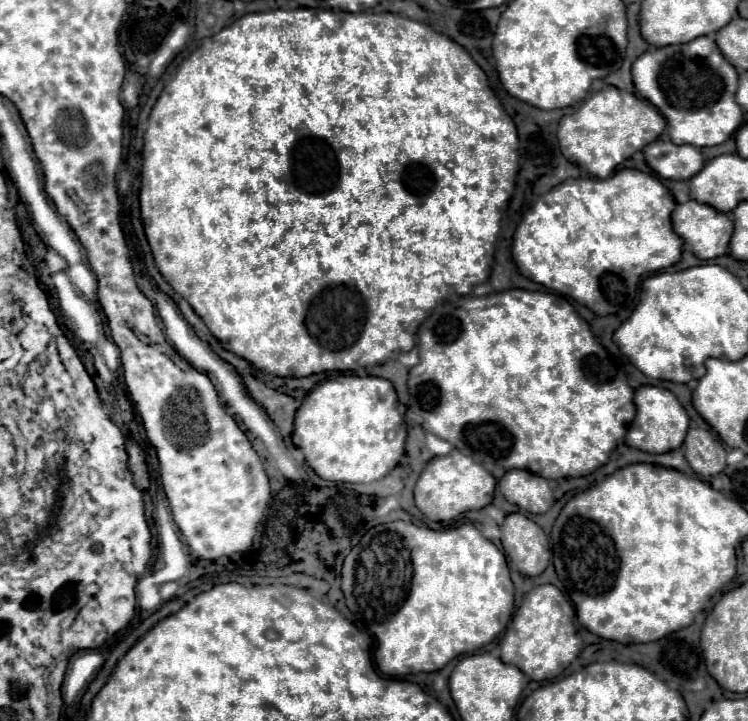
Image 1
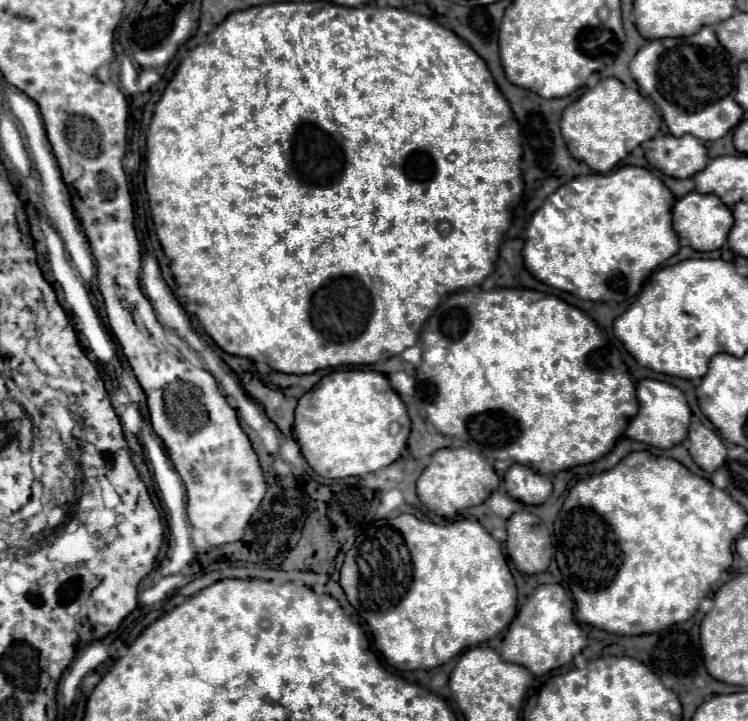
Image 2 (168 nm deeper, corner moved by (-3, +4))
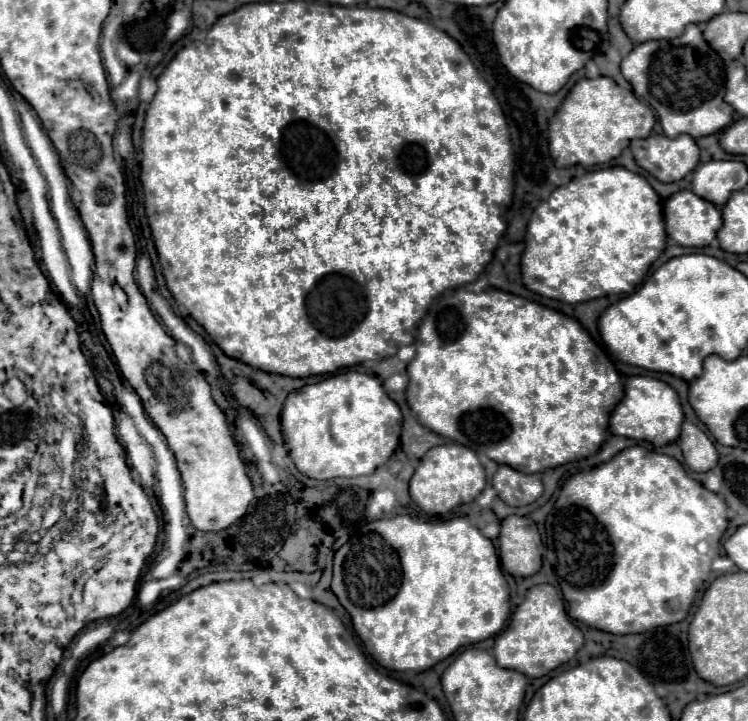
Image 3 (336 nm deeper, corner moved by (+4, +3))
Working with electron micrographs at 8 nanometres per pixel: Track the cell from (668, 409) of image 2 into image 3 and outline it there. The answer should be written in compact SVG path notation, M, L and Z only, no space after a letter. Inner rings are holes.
M631 376L625 380L625 396L619 406L611 414L611 432L633 438L633 440L647 440L655 446L665 446L679 438L683 424L683 410L677 392L651 376Z

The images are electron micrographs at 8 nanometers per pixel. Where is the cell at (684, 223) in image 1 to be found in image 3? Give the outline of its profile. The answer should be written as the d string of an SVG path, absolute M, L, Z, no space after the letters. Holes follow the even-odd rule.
M691 190L667 198L663 214L669 238L689 248L709 246L717 236L717 228L721 228L721 212L715 204L701 200Z

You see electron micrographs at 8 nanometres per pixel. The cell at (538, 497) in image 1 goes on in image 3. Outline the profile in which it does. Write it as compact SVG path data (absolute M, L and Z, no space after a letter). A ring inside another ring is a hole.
M499 466L491 484L509 506L527 506L543 494L541 474L523 474L511 466Z

